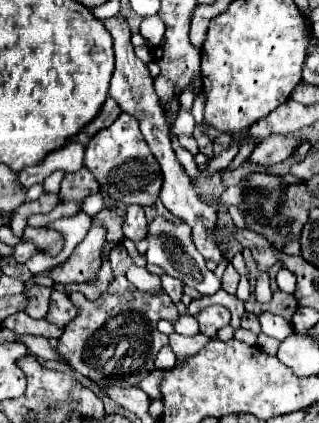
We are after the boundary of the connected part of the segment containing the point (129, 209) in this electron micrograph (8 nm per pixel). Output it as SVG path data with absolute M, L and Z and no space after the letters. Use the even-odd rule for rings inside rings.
M126 206L124 208L124 236L130 240L142 240L146 234L146 216L142 206Z

